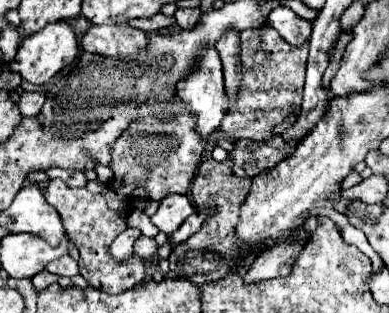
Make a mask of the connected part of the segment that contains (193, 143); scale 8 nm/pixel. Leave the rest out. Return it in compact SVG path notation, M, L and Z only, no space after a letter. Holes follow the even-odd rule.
M163 87L153 99L161 103L147 103L147 109L139 109L137 121L133 121L115 141L111 149L113 179L101 193L91 193L85 187L70 188L60 179L49 180L43 191L47 203L57 209L67 237L71 237L81 253L77 261L79 275L99 291L123 293L125 289L143 283L147 277L145 261L139 255L131 255L123 261L117 261L111 255L111 243L127 229L127 217L135 211L133 199L161 201L171 193L185 195L199 171L203 141L199 141L199 133L195 133L195 117L191 117L191 109L177 99L175 89ZM171 97L173 103L169 103Z

